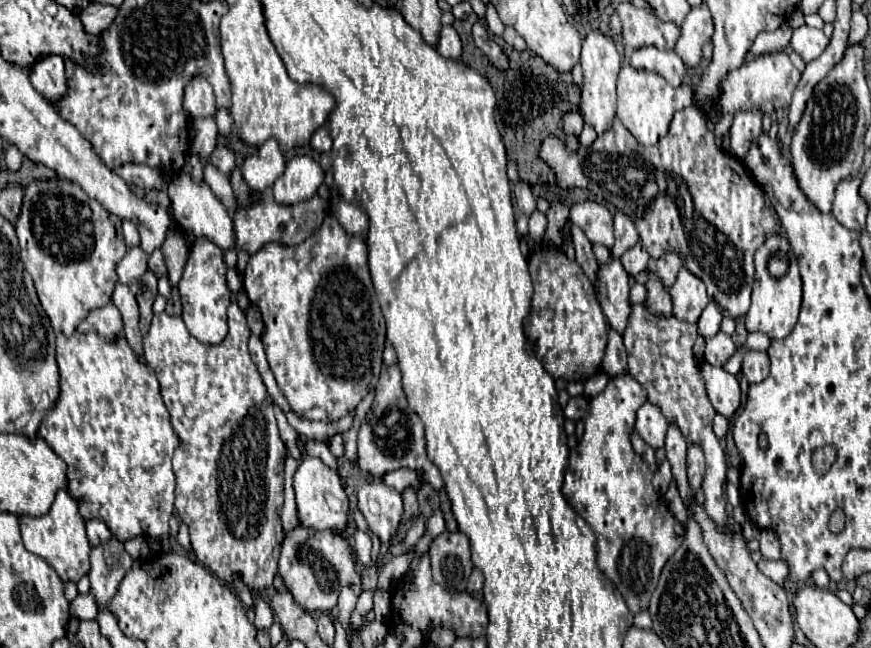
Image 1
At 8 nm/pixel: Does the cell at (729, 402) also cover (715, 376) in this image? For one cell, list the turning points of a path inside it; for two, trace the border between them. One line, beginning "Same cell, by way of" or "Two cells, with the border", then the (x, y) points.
Same cell, by way of (723, 390)

